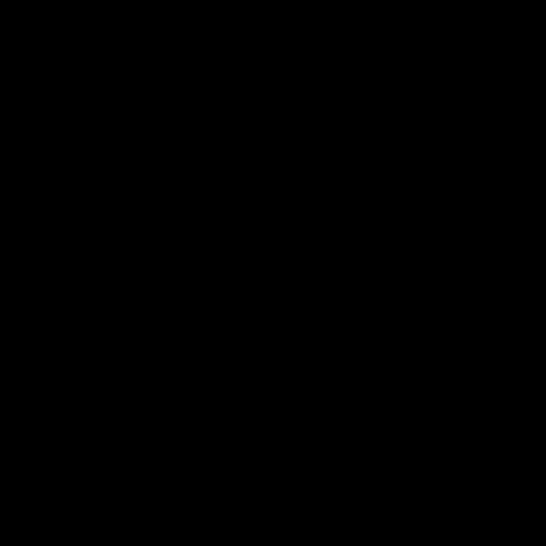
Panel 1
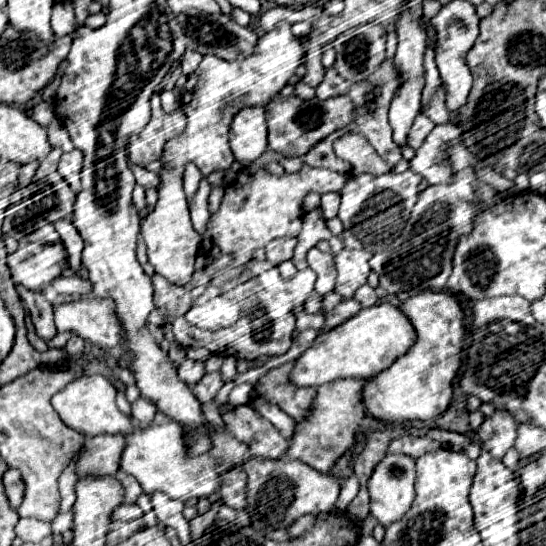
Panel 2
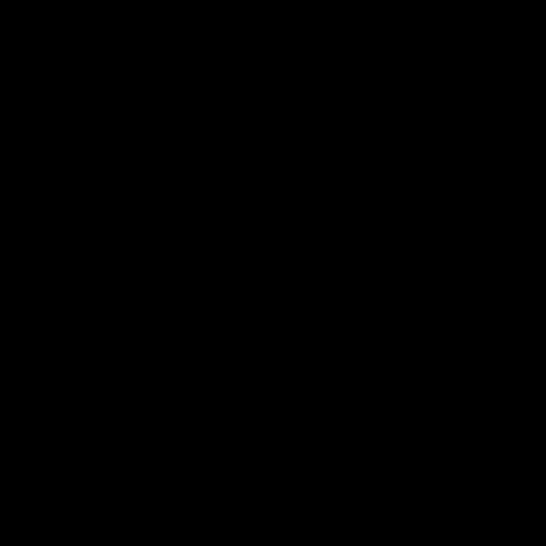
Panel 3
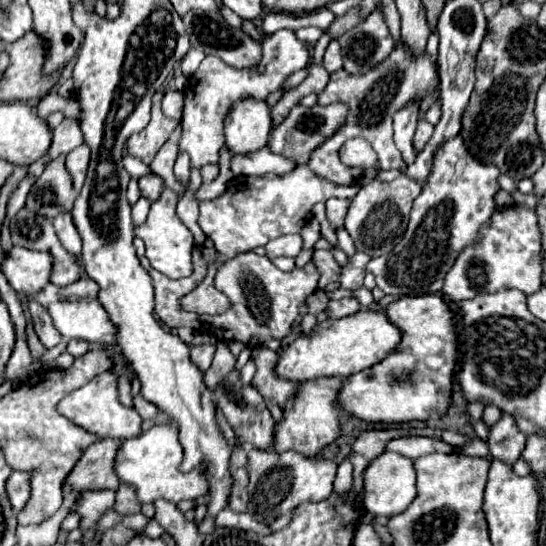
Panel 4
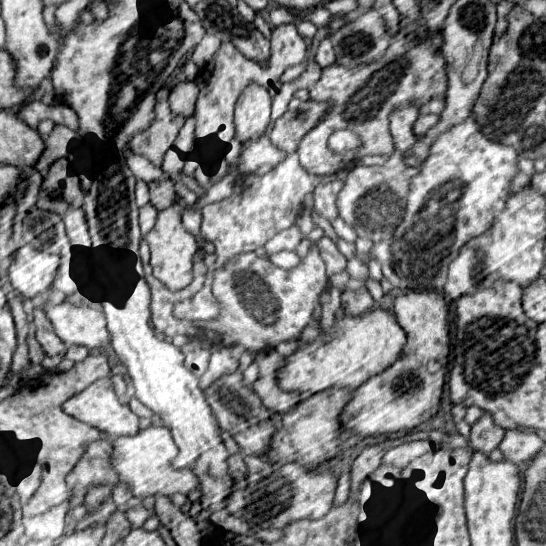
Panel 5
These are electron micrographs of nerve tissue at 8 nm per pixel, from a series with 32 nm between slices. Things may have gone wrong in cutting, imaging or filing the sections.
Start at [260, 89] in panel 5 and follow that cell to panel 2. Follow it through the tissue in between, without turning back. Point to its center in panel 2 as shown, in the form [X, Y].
[248, 136]

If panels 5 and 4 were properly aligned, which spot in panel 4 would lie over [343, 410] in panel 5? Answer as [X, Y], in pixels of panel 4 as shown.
[331, 398]

